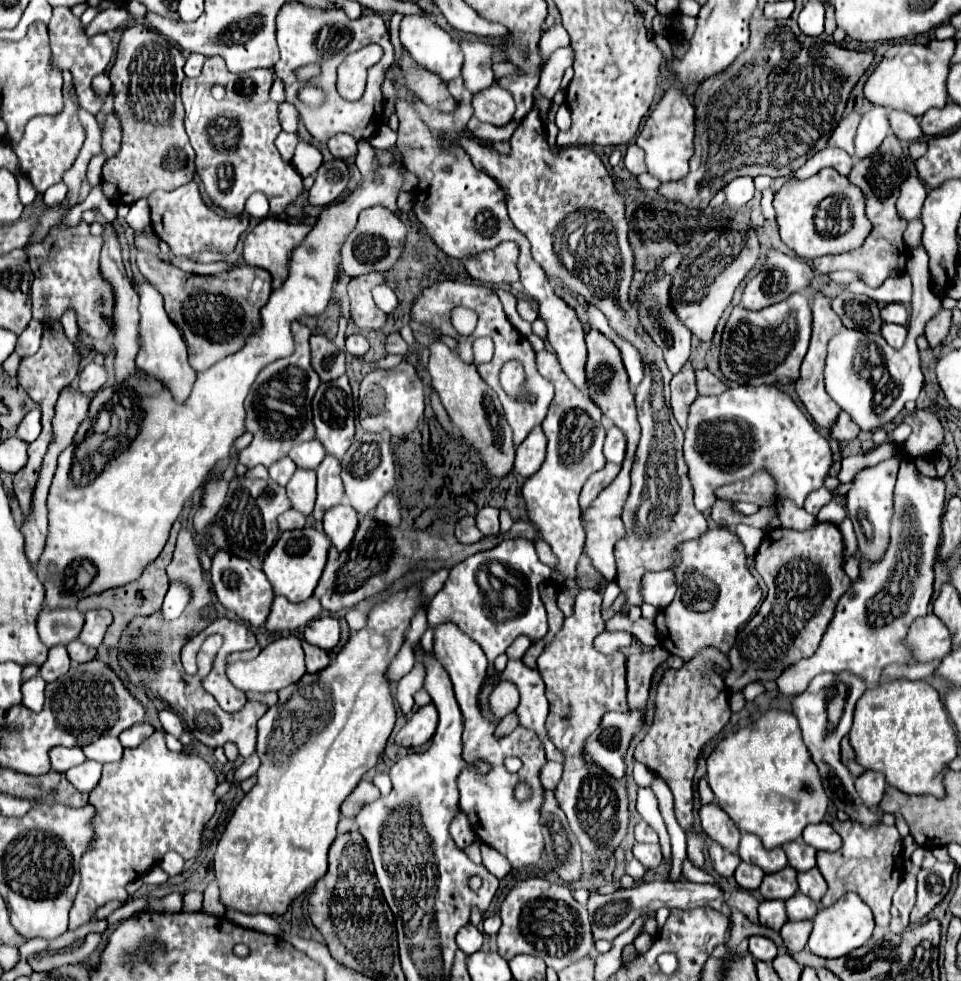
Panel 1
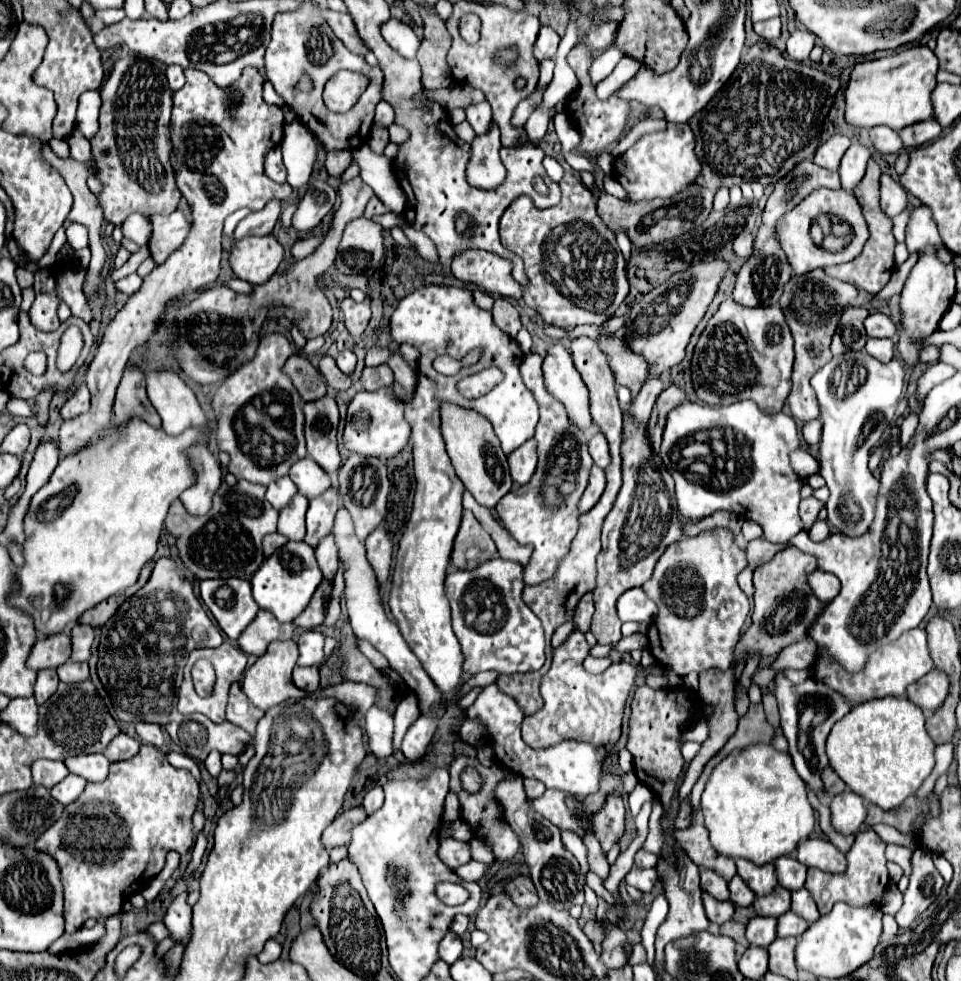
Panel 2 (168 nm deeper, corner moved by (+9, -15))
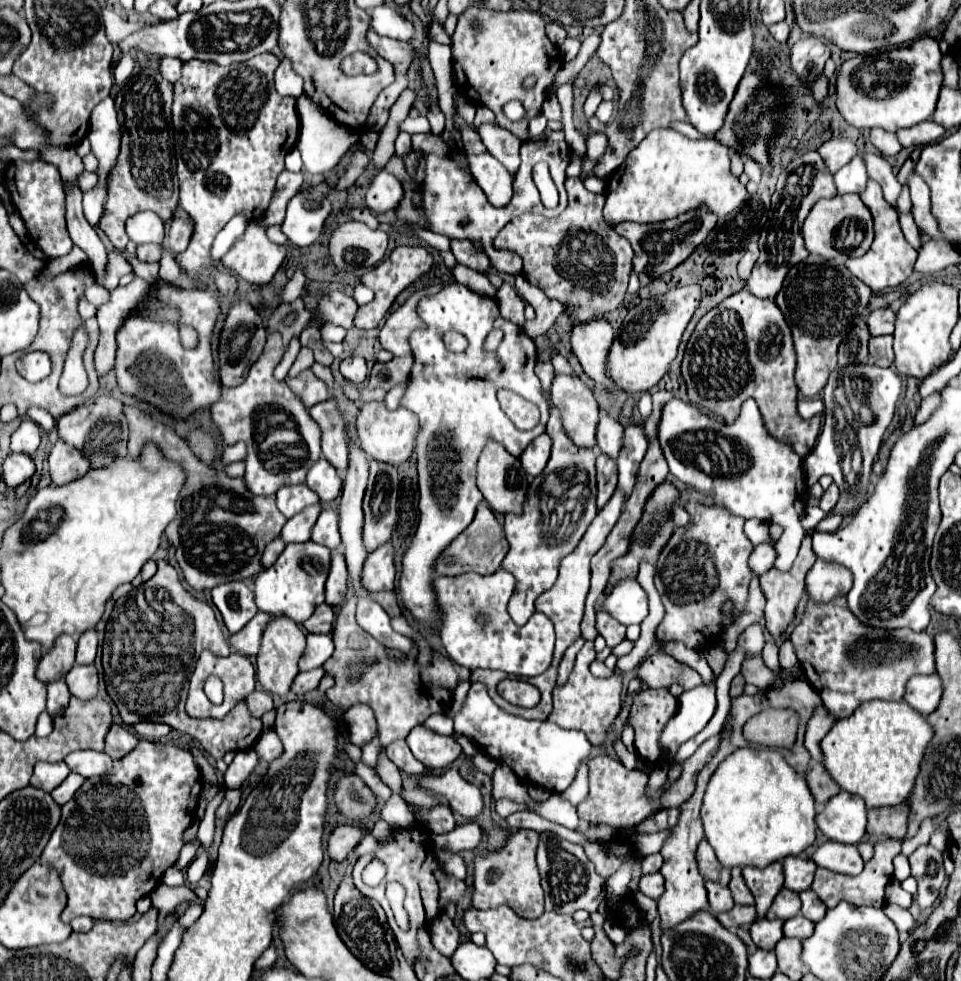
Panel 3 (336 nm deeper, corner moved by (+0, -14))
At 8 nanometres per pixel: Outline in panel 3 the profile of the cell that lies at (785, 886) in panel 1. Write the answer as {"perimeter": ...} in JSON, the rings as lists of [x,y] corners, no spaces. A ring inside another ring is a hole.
{"perimeter":[[[782,888],[778,892],[778,896],[774,898],[774,902],[772,902],[766,918],[770,918],[770,920],[774,920],[774,918],[788,920],[788,918],[796,916],[798,912],[800,912],[800,898],[798,898],[798,894],[792,892],[792,890],[788,890],[788,888]]]}

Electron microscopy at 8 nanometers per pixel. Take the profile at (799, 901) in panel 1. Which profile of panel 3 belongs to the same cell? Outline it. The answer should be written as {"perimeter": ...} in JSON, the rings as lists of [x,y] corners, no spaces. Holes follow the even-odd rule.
{"perimeter":[[[802,914],[790,918],[784,922],[784,936],[786,938],[798,938],[804,940],[814,932],[814,924],[808,922],[808,918],[804,918]]]}

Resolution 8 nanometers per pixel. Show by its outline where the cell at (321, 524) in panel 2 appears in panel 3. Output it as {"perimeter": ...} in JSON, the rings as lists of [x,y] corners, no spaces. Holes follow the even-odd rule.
{"perimeter":[[[322,510],[318,516],[318,522],[312,528],[312,540],[316,544],[322,544],[330,550],[340,546],[340,532],[338,532],[338,516],[334,510]]]}

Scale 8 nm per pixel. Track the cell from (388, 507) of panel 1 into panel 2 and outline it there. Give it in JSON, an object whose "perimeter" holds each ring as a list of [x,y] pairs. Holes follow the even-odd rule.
{"perimeter":[[[377,527],[365,541],[367,547],[367,559],[373,563],[377,581],[383,583],[389,577],[389,569],[391,569],[391,553],[393,553],[393,545],[387,537],[387,531],[383,527]]]}

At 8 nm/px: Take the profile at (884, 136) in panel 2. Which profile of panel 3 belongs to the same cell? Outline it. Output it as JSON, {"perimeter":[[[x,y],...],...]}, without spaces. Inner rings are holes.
{"perimeter":[[[872,128],[870,130],[870,142],[884,154],[884,156],[894,156],[902,150],[898,138],[892,132],[886,132],[882,128]]]}

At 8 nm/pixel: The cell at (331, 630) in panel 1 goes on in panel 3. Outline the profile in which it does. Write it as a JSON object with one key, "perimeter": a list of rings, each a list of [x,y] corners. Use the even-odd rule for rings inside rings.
{"perimeter":[[[308,634],[308,644],[300,658],[298,668],[300,670],[320,668],[332,656],[332,650],[334,650],[334,644],[330,634]]]}

